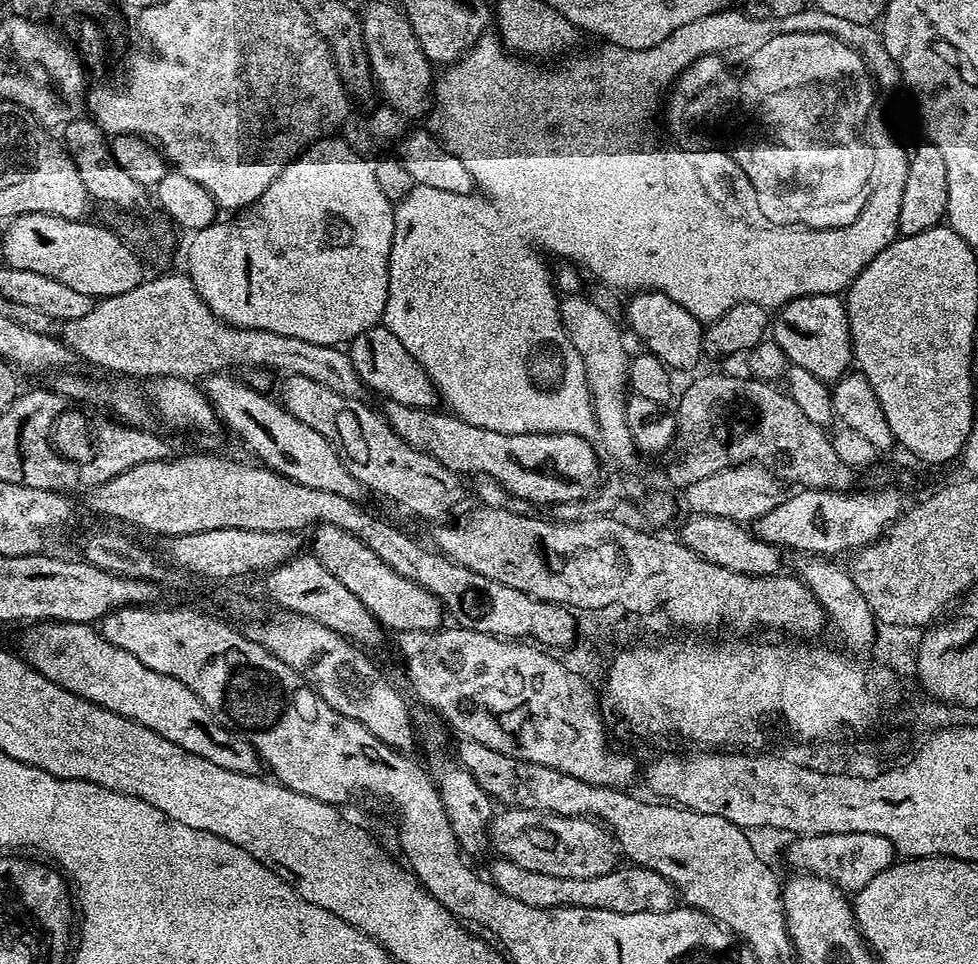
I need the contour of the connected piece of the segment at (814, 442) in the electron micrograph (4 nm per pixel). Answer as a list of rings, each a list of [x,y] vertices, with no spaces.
[[[712,372],[709,376],[700,376],[697,380],[692,380],[684,388],[684,393],[679,393],[678,403],[674,408],[674,428],[678,433],[678,444],[680,440],[681,452],[677,454],[676,461],[668,468],[668,480],[673,484],[671,487],[676,490],[683,490],[688,488],[694,482],[698,482],[698,478],[706,478],[712,472],[721,472],[723,468],[736,468],[739,464],[744,463],[764,463],[771,464],[774,462],[776,468],[774,470],[775,475],[779,477],[781,481],[787,482],[789,480],[792,484],[800,484],[801,489],[805,488],[825,488],[831,492],[846,492],[853,487],[852,484],[858,476],[857,469],[851,468],[846,462],[842,462],[838,458],[838,453],[835,452],[834,446],[832,445],[832,437],[821,425],[810,422],[810,418],[806,418],[806,414],[802,414],[802,409],[798,406],[798,402],[794,402],[790,397],[788,397],[787,391],[781,390],[780,392],[775,383],[769,382],[767,380],[753,380],[751,378],[745,378],[743,380],[740,376],[723,376],[720,372]]]

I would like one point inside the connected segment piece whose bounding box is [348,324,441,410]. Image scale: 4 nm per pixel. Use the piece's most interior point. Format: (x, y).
(382, 363)

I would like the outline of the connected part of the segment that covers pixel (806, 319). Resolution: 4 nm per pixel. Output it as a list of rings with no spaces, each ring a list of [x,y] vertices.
[[[839,295],[799,296],[779,309],[775,316],[770,336],[782,346],[789,365],[802,366],[802,370],[810,370],[814,378],[825,382],[839,380],[853,367],[848,309]]]

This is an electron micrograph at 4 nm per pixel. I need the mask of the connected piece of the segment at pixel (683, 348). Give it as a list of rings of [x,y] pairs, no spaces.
[[[661,292],[635,293],[626,304],[626,324],[632,327],[633,334],[649,348],[647,351],[659,358],[673,373],[690,371],[704,356],[705,325],[698,318],[694,318],[694,314],[690,314],[690,310],[678,306],[678,302],[674,302],[674,298],[666,298],[666,294]]]

